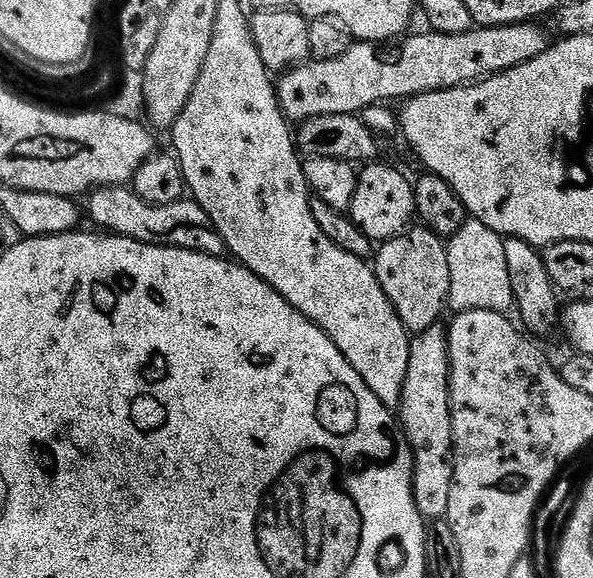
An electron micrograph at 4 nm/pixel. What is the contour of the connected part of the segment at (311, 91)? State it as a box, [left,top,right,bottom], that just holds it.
[276,21,552,125]

